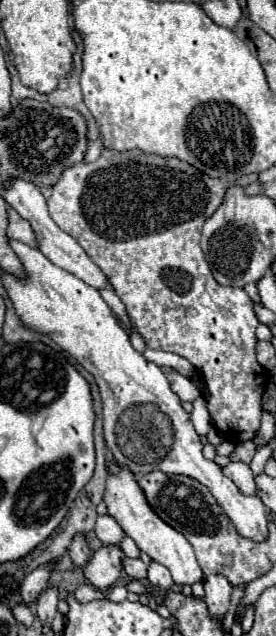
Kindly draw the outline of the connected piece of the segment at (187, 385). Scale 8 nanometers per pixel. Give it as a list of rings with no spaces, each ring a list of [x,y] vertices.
[[[170,369],[170,371],[168,371],[168,381],[170,381],[172,391],[174,391],[182,401],[194,401],[196,397],[200,397],[200,391],[198,391],[198,387],[194,385],[194,381],[188,379],[188,377],[184,377],[184,375],[180,375],[178,371]]]

